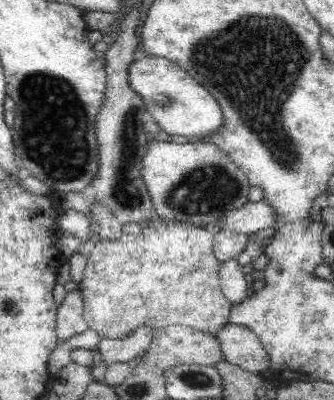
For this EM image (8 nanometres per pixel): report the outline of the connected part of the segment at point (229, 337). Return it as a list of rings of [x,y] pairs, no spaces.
[[[227,324],[218,332],[217,339],[227,362],[254,374],[269,368],[269,357],[249,327]]]

